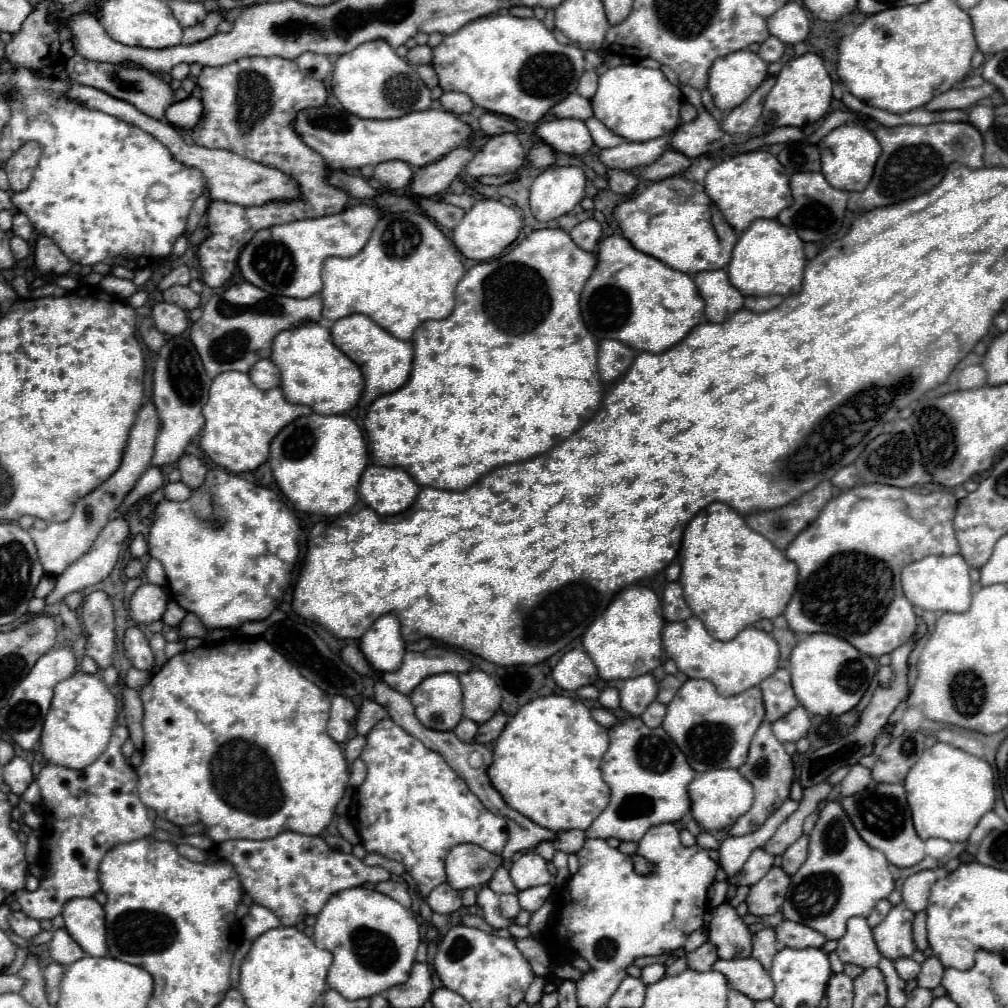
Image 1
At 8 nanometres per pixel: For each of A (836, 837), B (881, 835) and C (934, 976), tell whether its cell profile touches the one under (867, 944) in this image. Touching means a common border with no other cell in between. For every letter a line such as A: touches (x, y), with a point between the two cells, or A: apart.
A: touches (847, 922)
B: apart
C: apart

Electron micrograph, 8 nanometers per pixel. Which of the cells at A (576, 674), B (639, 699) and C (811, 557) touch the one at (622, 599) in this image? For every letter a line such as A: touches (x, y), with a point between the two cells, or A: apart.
A: touches (591, 660)
B: touches (637, 676)
C: apart

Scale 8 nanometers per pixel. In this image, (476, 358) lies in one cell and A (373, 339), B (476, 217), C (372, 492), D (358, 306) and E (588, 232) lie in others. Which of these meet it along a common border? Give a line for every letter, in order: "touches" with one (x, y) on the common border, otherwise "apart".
A: touches (400, 385)
B: touches (490, 259)
C: touches (399, 467)
D: touches (454, 304)
E: touches (579, 245)

